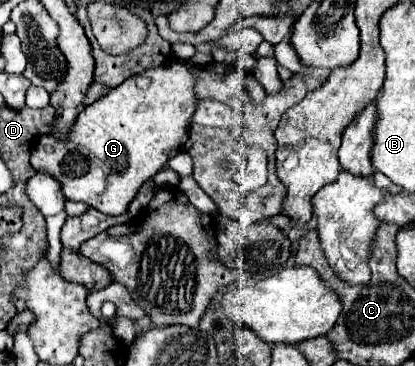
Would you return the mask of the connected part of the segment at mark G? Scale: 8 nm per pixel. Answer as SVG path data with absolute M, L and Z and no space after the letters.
M173 60L165 66L151 68L149 72L141 74L143 78L149 78L147 88L137 86L137 78L129 78L117 88L109 90L105 96L101 96L97 102L85 106L81 114L75 118L69 136L65 140L57 136L39 136L33 150L31 150L31 166L35 172L47 172L51 174L59 184L67 200L85 202L87 206L107 214L107 216L119 216L125 214L131 200L135 198L137 190L143 182L153 178L159 170L165 168L167 160L179 152L179 148L185 144L189 136L189 124L191 114L195 110L195 78L189 64L181 64L181 60Z

